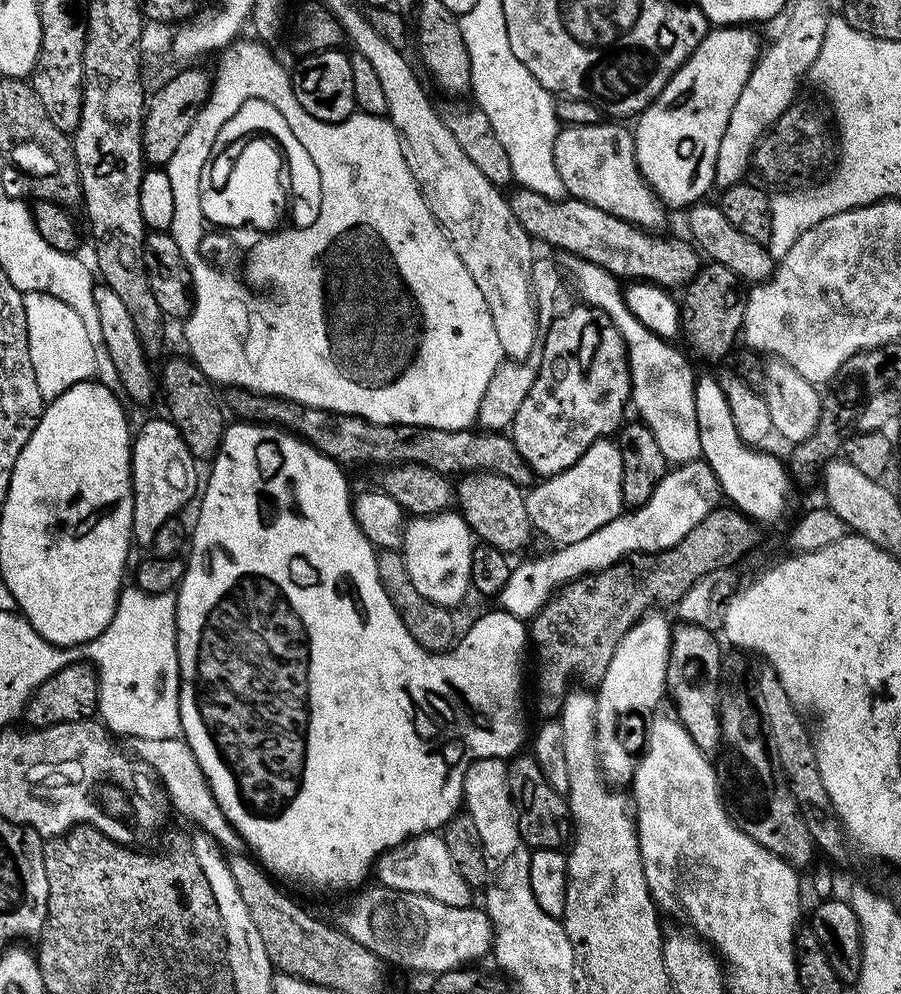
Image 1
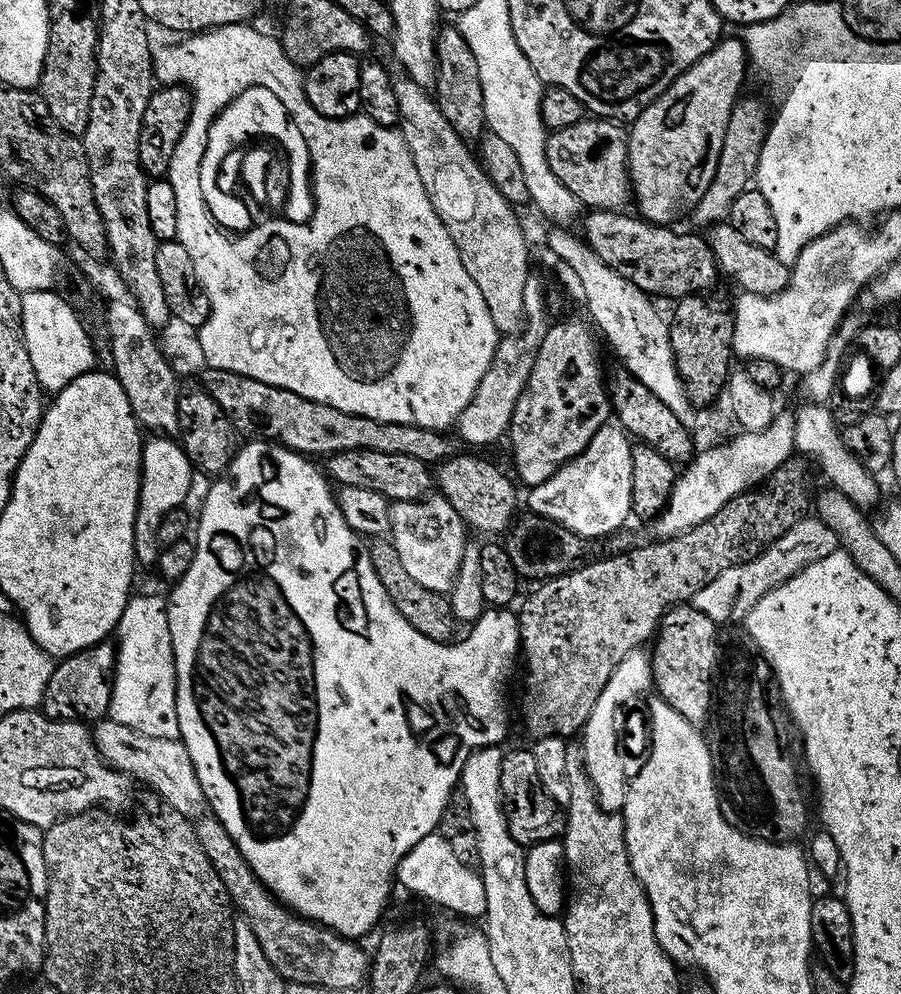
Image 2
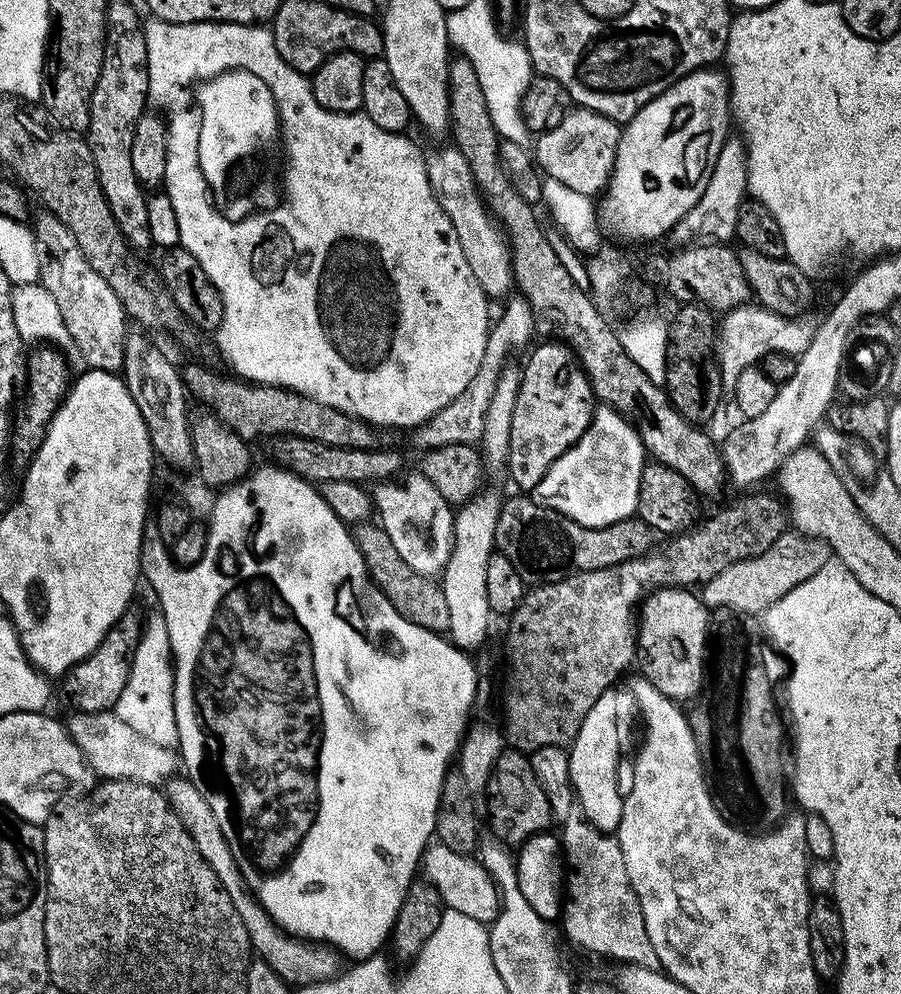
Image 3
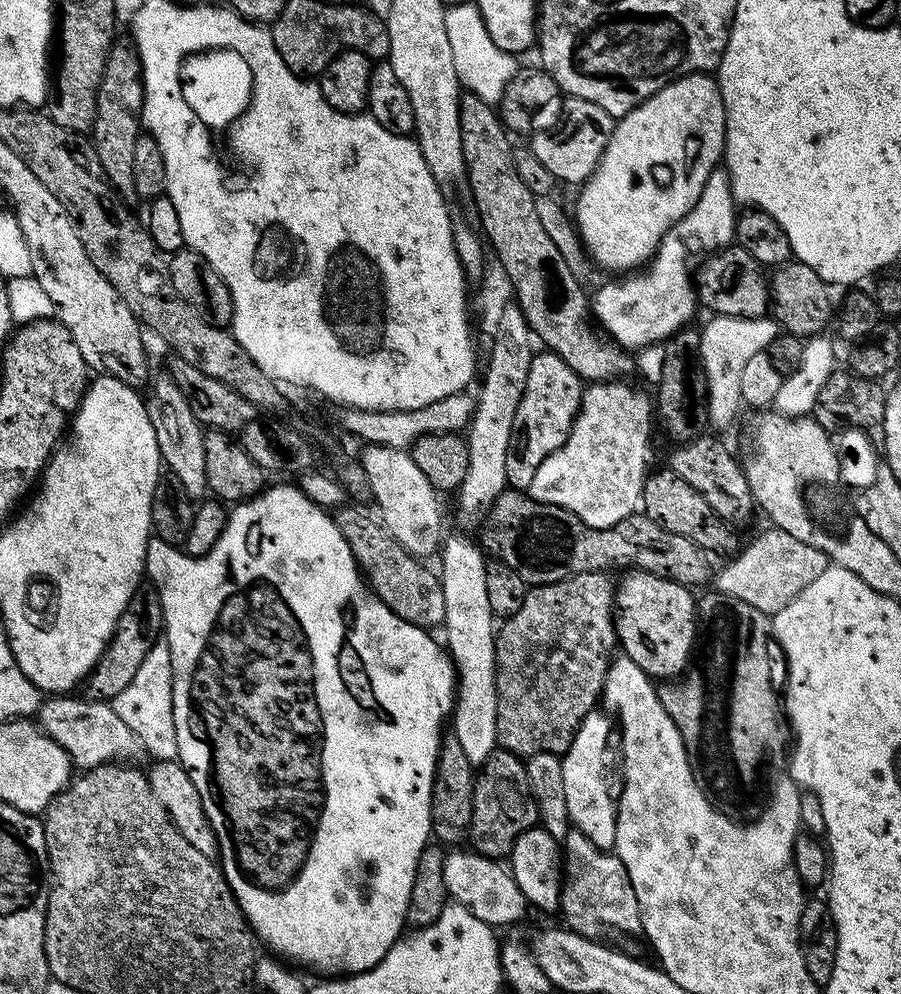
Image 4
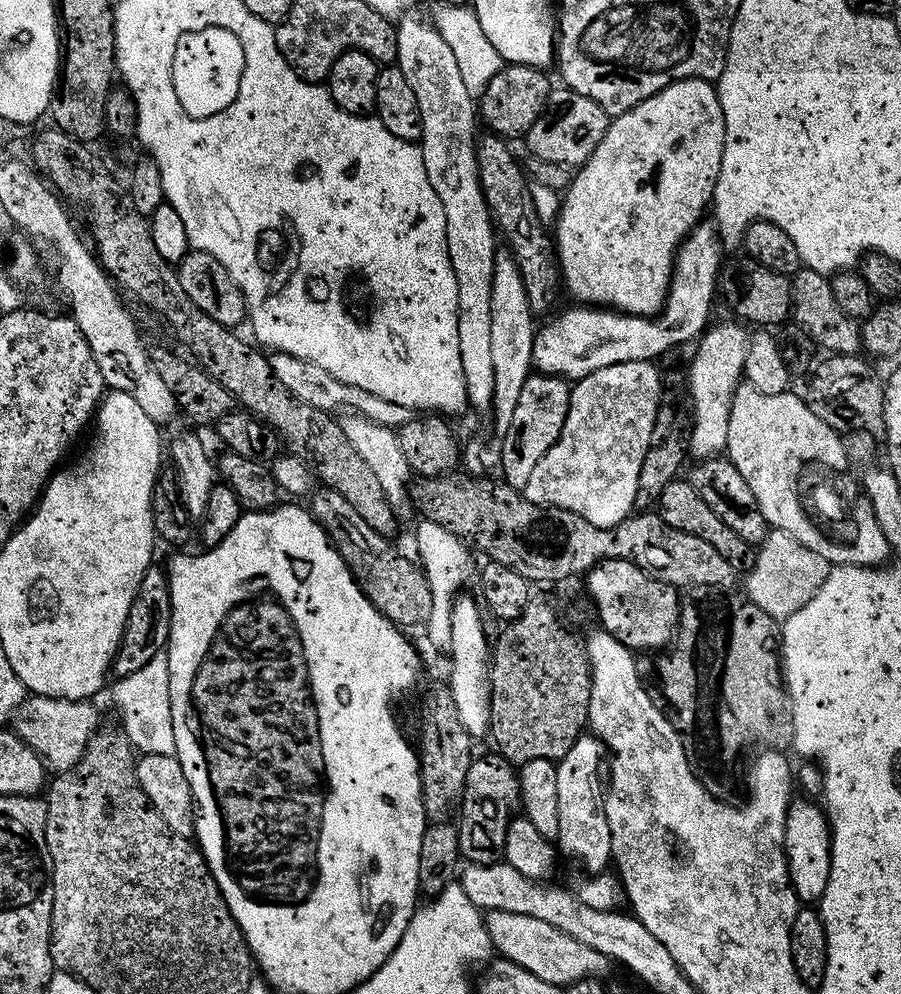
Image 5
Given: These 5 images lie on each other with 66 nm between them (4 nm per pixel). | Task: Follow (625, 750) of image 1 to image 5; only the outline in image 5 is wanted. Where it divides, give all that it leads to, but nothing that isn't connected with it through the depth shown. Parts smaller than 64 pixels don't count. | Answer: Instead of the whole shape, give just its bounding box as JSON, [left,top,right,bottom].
[556,734,612,874]

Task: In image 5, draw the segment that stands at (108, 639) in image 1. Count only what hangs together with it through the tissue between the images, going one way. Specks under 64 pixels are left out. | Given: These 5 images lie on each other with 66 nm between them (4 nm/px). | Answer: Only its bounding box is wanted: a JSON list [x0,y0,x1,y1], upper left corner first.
[112,651,176,754]

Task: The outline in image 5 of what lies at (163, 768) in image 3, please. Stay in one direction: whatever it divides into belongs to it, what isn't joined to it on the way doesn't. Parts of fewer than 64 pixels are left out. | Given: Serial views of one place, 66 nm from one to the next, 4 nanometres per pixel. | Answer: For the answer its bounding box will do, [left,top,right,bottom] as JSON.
[14,695,102,766]

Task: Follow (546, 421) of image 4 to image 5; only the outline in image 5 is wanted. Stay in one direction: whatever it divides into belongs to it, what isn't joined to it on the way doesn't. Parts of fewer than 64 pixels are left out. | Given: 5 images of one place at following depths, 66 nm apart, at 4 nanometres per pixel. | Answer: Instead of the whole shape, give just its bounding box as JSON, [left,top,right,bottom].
[500,374,571,490]

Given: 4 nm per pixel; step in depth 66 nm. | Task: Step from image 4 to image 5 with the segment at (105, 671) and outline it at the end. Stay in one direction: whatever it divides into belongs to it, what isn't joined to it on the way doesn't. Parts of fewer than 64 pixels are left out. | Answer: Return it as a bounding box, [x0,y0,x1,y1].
[111,566,172,678]

